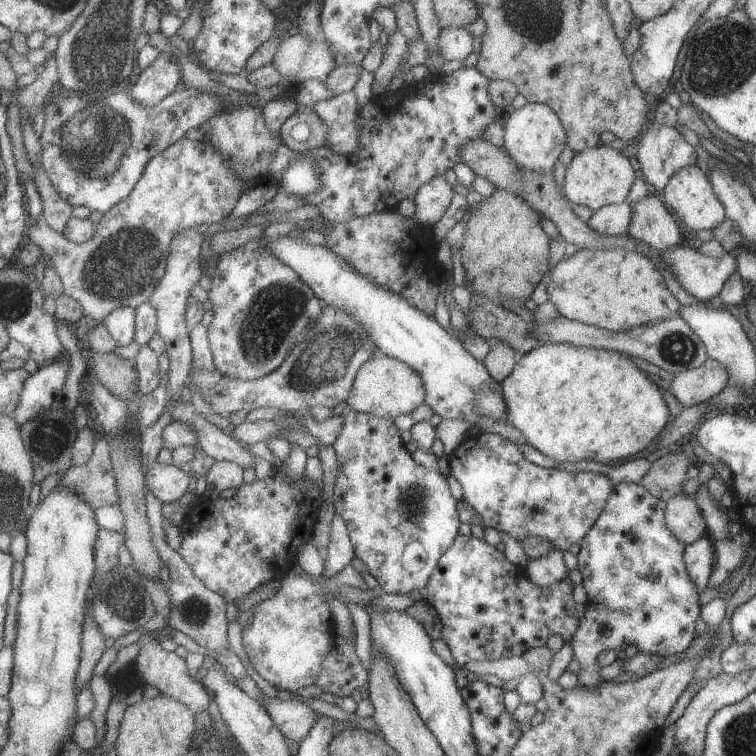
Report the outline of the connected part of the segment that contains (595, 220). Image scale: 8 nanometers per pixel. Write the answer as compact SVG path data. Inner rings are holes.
M626 200L623 203L604 205L593 212L587 222L588 226L591 226L592 230L609 237L626 235L632 216L632 209L629 203Z

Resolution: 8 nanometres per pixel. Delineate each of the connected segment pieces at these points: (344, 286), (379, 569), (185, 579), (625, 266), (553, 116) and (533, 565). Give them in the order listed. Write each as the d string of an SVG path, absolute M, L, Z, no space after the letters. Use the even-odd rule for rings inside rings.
M285 236L275 240L263 237L263 240L269 242L269 245L281 260L296 270L298 276L301 276L310 284L327 305L338 307L358 317L358 320L361 320L367 326L373 339L379 344L382 354L403 360L422 375L427 388L427 404L434 412L443 418L468 420L474 427L481 419L508 422L507 404L501 381L494 380L487 366L482 361L474 358L469 351L466 351L462 341L452 336L452 330L442 328L435 317L416 308L415 305L411 305L410 301L402 295L367 279L362 273L355 271L347 260L344 260L331 248L310 244L302 236L298 238Z
M355 408L348 410L345 417L342 436L335 444L341 466L335 501L339 514L349 524L358 557L380 582L384 592L409 595L412 590L419 590L425 596L434 571L453 546L460 528L449 476L438 469L426 468L415 459L394 419L361 413Z
M152 489L147 490L149 502L149 515L155 543L164 559L166 566L171 570L173 583L170 585L170 592L173 598L173 611L170 618L170 626L190 636L196 642L217 653L223 649L229 649L232 646L230 642L230 622L228 621L228 600L220 592L212 590L197 574L194 567L184 558L184 555L176 550L169 542L166 534L166 523L161 498L158 498Z
M623 248L578 249L550 268L544 279L549 300L554 303L560 315L585 325L594 325L612 332L626 332L631 328L654 321L678 317L681 309L681 304L666 287L662 274L654 263L640 251L630 252Z
M526 103L506 116L504 148L521 166L536 172L552 171L567 145L567 134L558 115L546 103Z
M552 549L545 557L529 559L524 569L526 576L539 587L564 579L570 571L564 562L563 552L558 549Z

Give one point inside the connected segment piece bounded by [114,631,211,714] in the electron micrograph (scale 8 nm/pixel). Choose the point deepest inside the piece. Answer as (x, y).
(156, 670)

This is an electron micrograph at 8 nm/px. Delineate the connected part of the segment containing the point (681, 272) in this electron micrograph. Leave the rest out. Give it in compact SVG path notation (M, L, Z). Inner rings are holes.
M680 244L665 250L661 258L671 267L679 285L703 302L718 295L726 280L737 270L733 252L716 258Z

